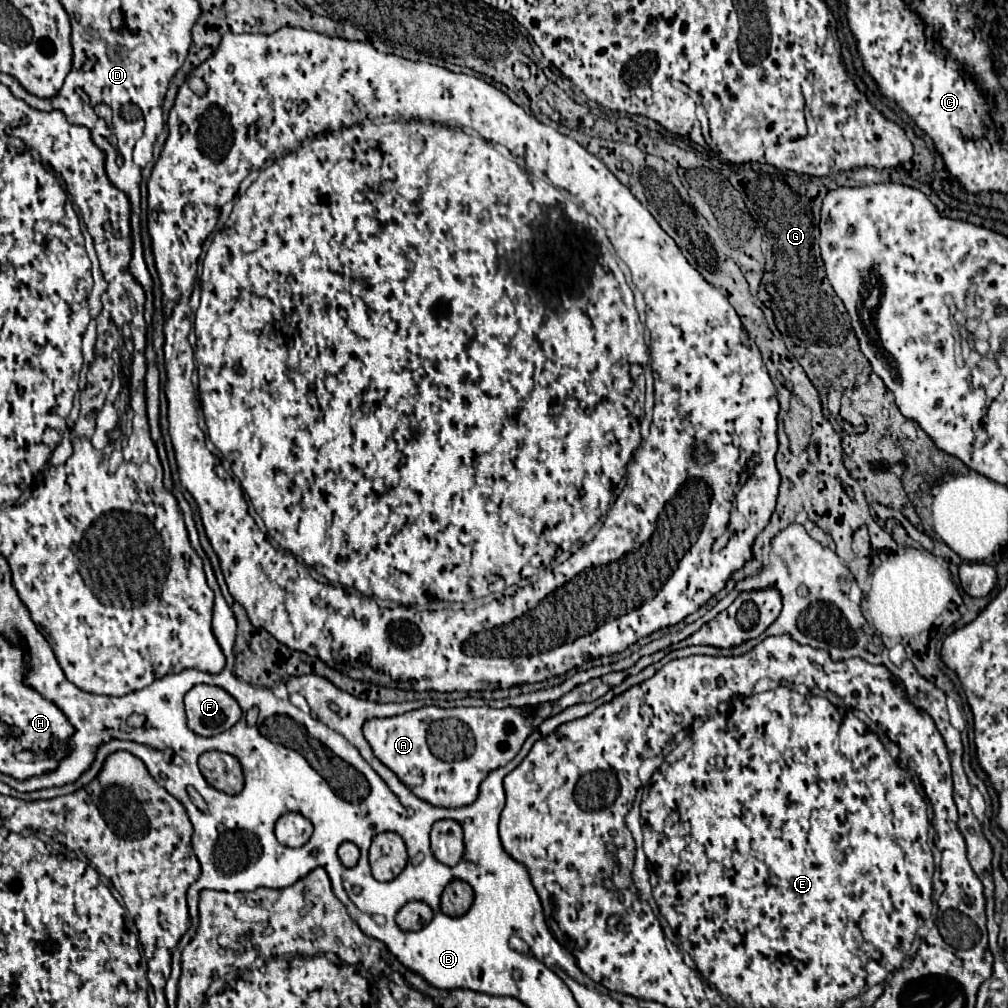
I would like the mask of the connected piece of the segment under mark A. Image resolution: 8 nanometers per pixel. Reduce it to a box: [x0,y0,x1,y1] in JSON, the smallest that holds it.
[364,706,542,808]

